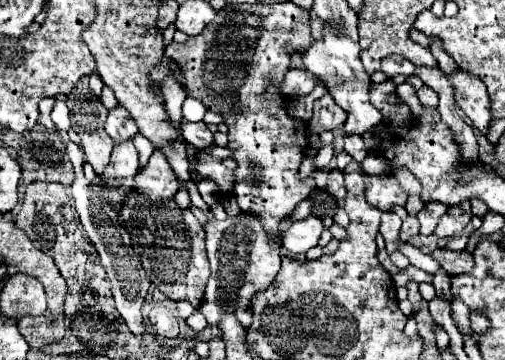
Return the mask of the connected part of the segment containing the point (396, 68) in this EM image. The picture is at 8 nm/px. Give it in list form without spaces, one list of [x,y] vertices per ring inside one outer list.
[[[388,56],[382,60],[382,72],[388,76],[388,78],[394,78],[398,74],[406,74],[406,76],[412,76],[414,74],[414,64],[400,58],[400,56]]]

